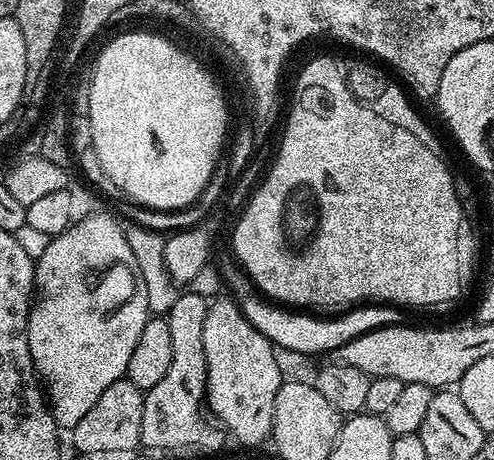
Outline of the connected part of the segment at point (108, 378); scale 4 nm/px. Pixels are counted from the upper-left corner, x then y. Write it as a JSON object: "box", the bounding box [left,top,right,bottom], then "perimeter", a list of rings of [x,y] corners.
{"box":[27,215,150,429],"perimeter":[[[88,215],[85,219],[77,218],[67,231],[49,238],[46,253],[42,253],[42,257],[35,260],[35,264],[36,282],[34,284],[32,309],[28,312],[27,329],[30,357],[32,364],[36,366],[36,374],[43,390],[46,392],[48,405],[52,408],[52,416],[57,428],[71,429],[74,425],[78,425],[78,421],[82,421],[82,417],[86,417],[86,412],[98,402],[98,397],[102,397],[102,393],[106,393],[106,389],[110,389],[110,385],[114,385],[114,381],[127,376],[130,353],[134,353],[134,345],[138,345],[138,337],[142,334],[142,325],[146,325],[146,321],[150,317],[147,307],[146,281],[140,276],[125,228],[123,226],[120,228],[119,221],[112,215]]]}

